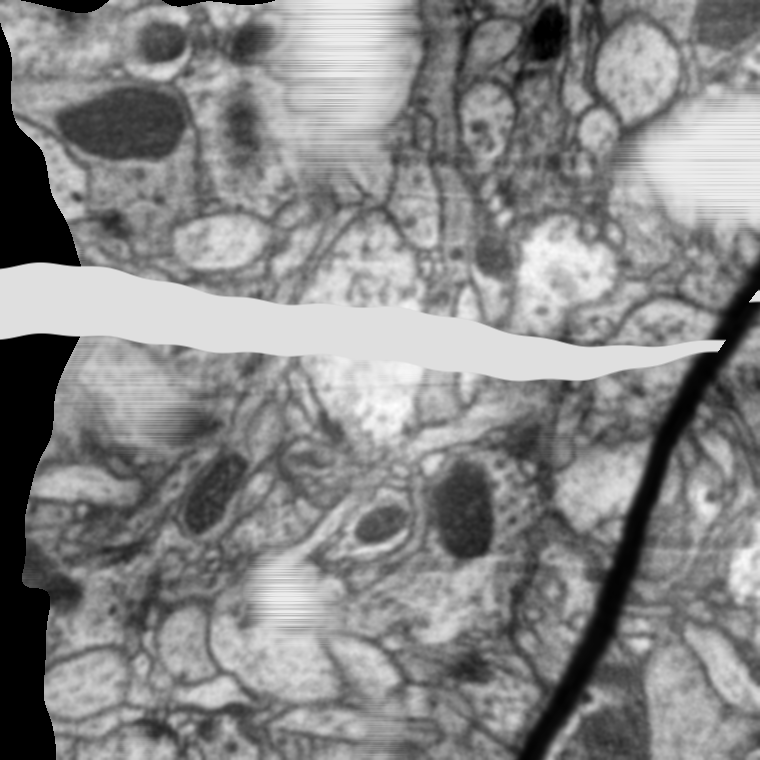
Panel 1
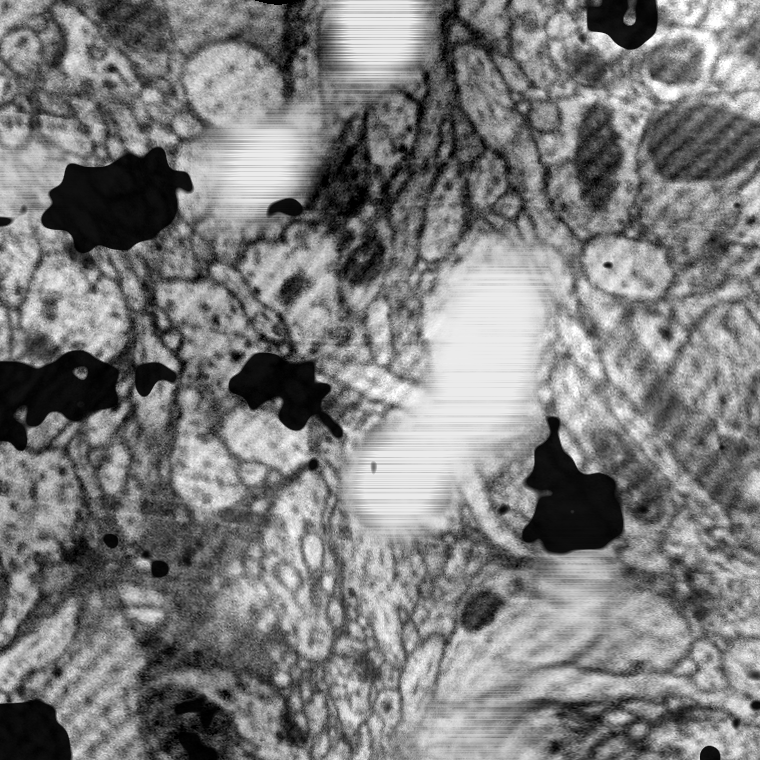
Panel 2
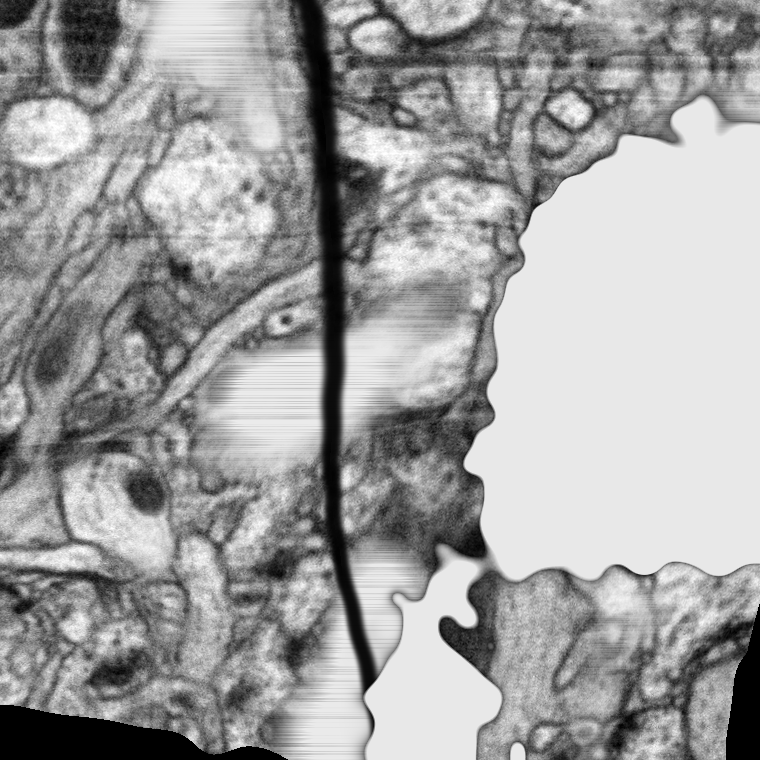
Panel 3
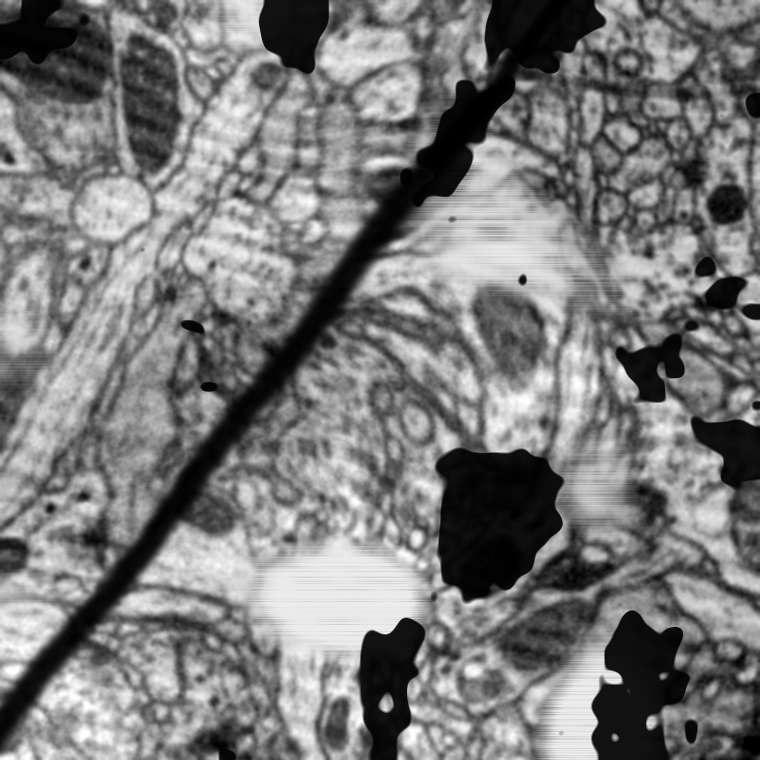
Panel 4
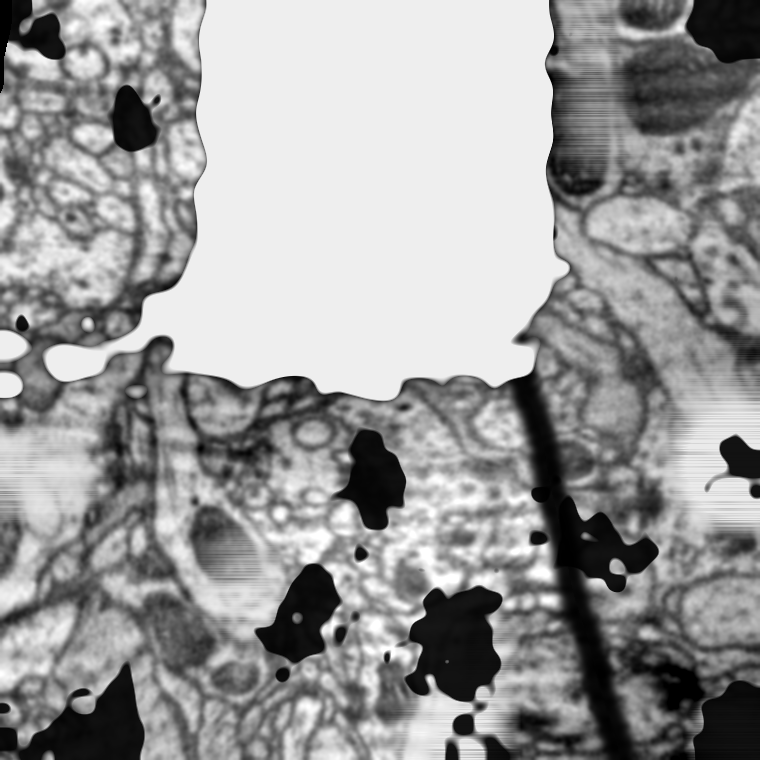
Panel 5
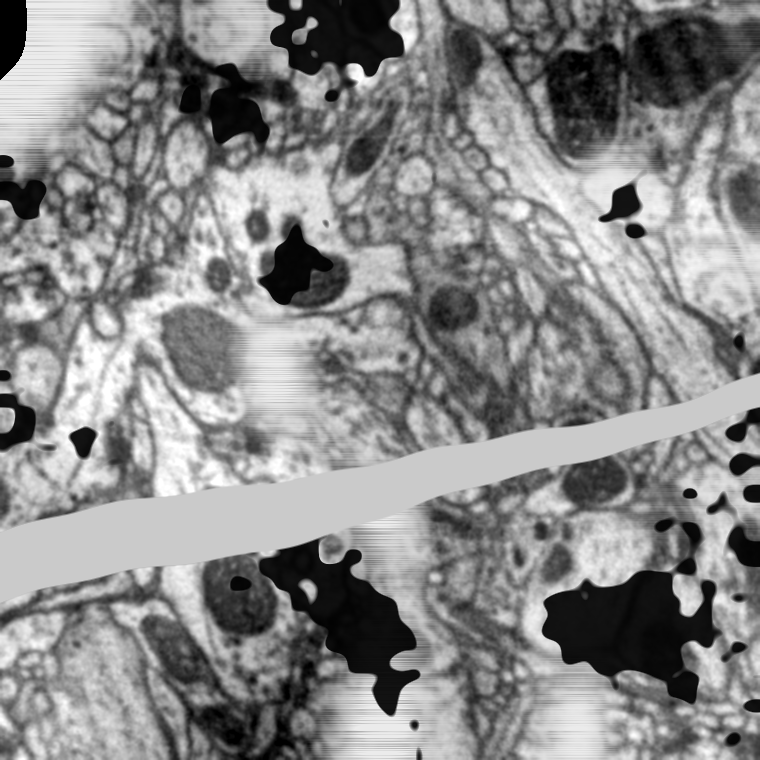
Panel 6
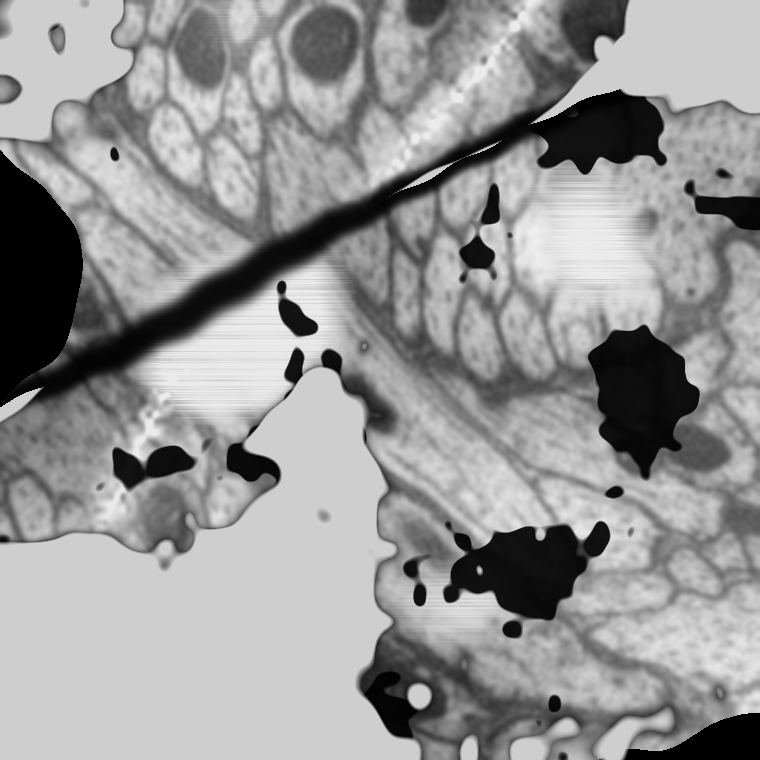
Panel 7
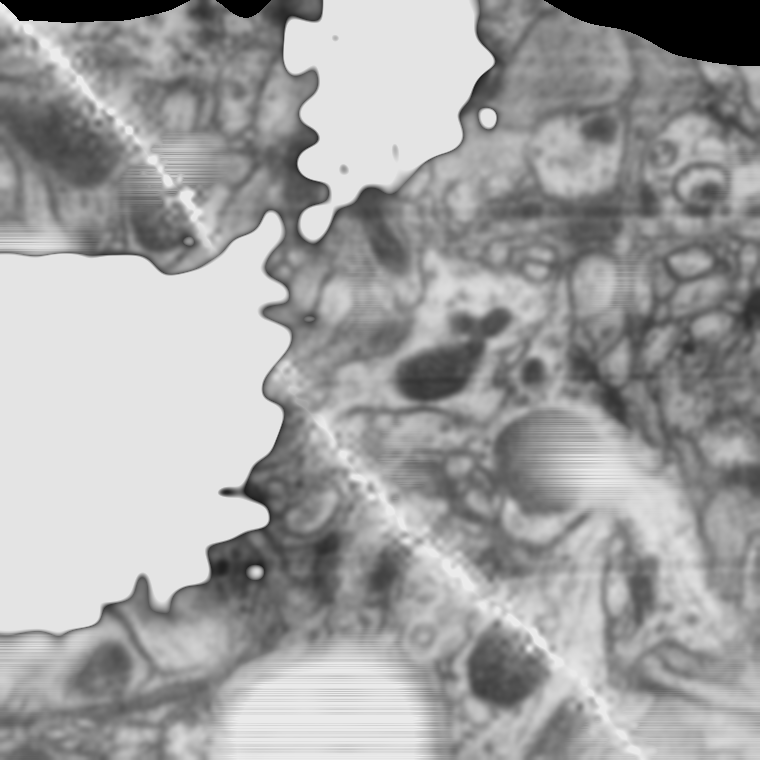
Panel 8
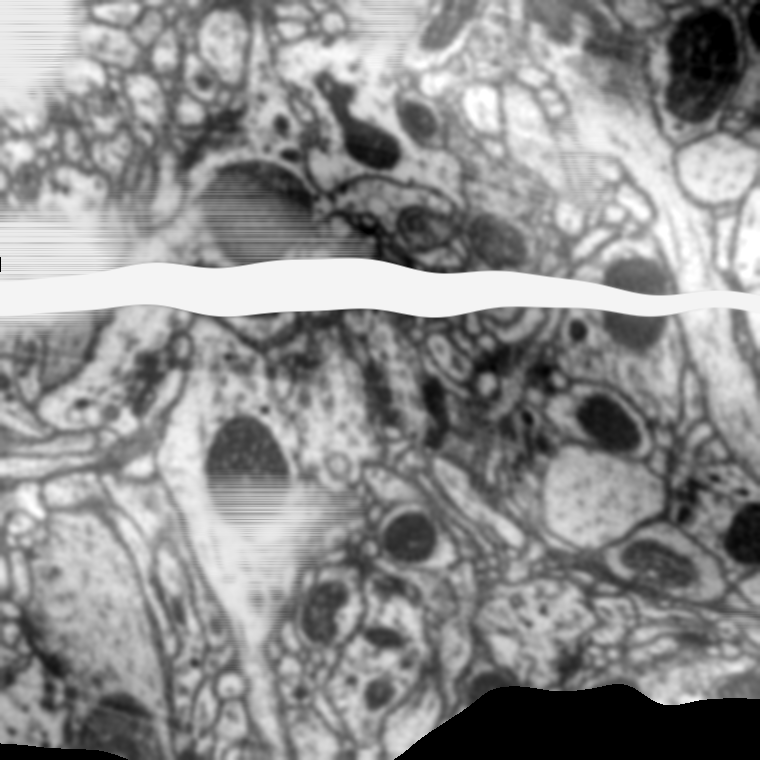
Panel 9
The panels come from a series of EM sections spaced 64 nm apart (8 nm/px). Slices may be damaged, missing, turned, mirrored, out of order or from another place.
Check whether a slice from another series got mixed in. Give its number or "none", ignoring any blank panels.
7

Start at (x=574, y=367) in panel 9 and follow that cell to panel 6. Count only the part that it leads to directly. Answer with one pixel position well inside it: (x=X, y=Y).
(x=563, y=370)

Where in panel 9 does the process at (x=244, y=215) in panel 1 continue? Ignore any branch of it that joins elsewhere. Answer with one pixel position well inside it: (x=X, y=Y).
(x=717, y=170)

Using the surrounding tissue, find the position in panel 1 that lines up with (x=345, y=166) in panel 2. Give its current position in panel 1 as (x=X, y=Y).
(x=528, y=155)

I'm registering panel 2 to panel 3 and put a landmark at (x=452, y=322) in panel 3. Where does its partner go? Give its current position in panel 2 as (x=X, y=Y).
(x=204, y=422)

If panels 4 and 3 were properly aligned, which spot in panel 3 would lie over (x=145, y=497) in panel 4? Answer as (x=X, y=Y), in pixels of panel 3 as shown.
(x=55, y=416)

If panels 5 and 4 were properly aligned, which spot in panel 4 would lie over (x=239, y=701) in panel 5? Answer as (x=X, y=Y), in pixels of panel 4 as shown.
(x=479, y=710)

